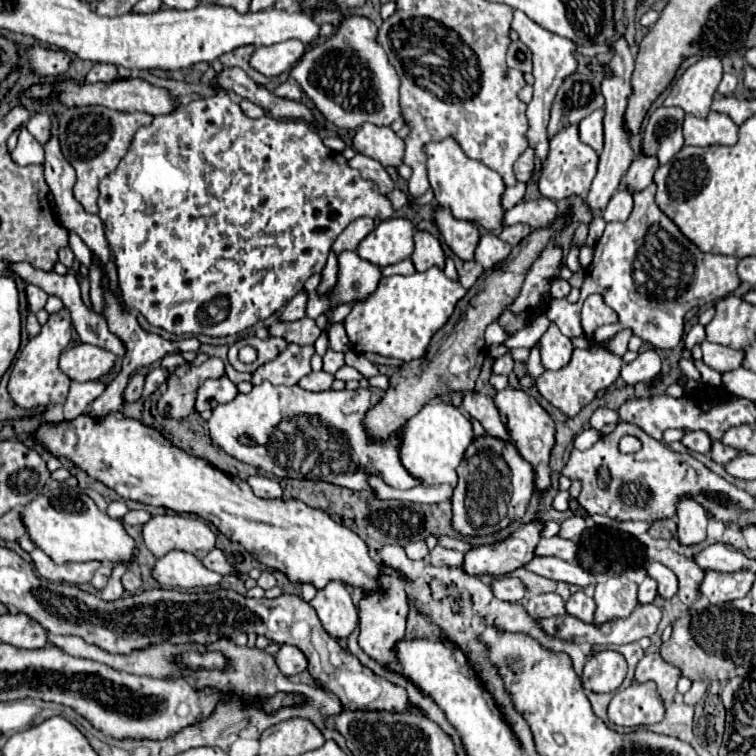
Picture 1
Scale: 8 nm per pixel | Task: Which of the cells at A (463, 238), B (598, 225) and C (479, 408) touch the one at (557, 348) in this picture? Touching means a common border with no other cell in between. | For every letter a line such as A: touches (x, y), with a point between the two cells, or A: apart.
A: apart
B: apart
C: apart

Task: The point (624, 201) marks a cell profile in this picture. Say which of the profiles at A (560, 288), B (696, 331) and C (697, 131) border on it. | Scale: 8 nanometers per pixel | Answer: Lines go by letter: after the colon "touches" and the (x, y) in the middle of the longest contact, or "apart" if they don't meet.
A: apart
B: apart
C: apart

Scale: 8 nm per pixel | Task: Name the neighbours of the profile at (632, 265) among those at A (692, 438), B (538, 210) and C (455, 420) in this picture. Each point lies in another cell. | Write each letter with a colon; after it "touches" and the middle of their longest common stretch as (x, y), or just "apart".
A: apart
B: apart
C: apart

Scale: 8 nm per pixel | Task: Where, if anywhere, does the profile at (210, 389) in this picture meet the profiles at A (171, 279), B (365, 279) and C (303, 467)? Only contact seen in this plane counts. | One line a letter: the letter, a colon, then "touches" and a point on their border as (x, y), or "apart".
A: apart
B: apart
C: touches (225, 403)

